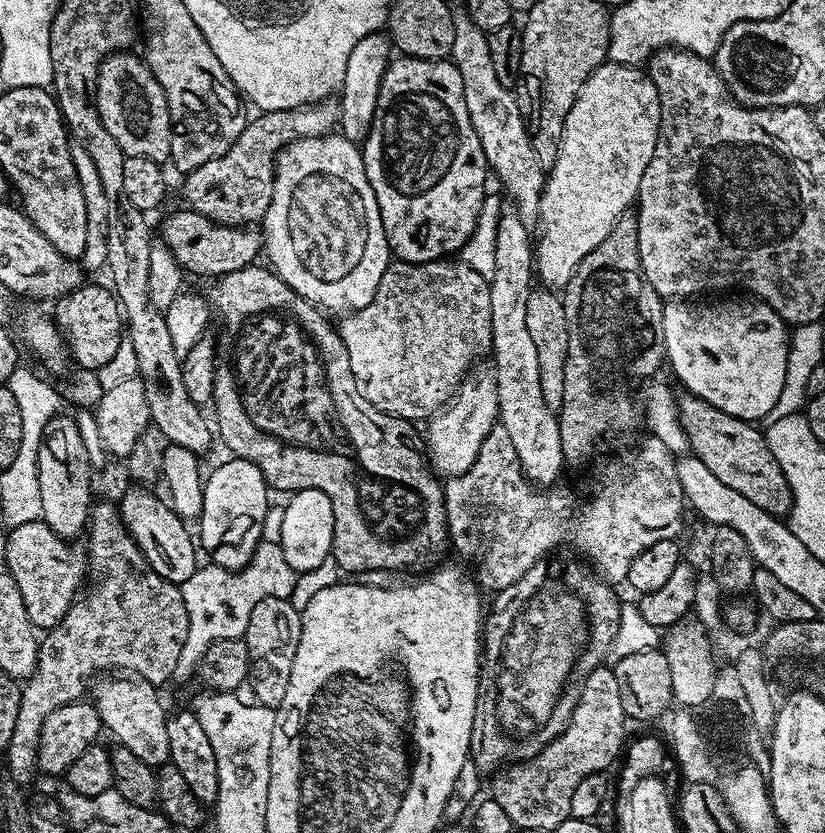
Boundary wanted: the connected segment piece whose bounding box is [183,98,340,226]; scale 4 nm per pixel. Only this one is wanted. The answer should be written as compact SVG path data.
M332 98L302 108L256 114L245 123L242 134L226 154L202 162L183 177L185 205L216 224L252 226L263 221L274 194L277 154L293 140L329 135L339 123L340 105Z

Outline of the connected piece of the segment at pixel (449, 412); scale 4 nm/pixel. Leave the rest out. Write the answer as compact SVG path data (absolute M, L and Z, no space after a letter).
M469 375L457 388L456 395L427 421L426 456L431 467L444 478L462 475L475 462L483 439L498 424L499 414L495 375Z

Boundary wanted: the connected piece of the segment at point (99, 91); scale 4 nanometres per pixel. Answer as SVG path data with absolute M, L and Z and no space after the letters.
M132 50L115 52L100 63L96 79L96 109L102 118L102 126L110 138L118 142L125 156L164 162L172 154L172 119L168 113L166 94L147 63L134 53Z

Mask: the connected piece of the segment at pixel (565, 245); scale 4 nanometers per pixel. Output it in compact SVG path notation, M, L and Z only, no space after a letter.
M605 62L593 70L590 78L586 78L586 82L582 86L582 90L578 94L574 106L570 106L570 114L566 114L566 122L562 126L562 138L558 146L558 158L547 169L544 192L540 195L540 222L538 225L540 240L538 236L538 247L534 252L534 272L538 277L539 283L540 280L544 283L541 285L545 289L564 289L570 282L572 275L576 273L576 267L582 262L582 258L586 258L586 254L590 254L590 250L594 250L594 246L598 246L598 242L602 242L602 238L606 238L606 234L610 234L614 222L618 222L618 218L625 215L631 209L628 208L631 204L633 207L634 201L640 194L642 174L654 154L654 146L658 142L659 129L660 103L658 102L658 90L654 90L654 82L650 79L643 67L635 64L613 64L611 62Z

